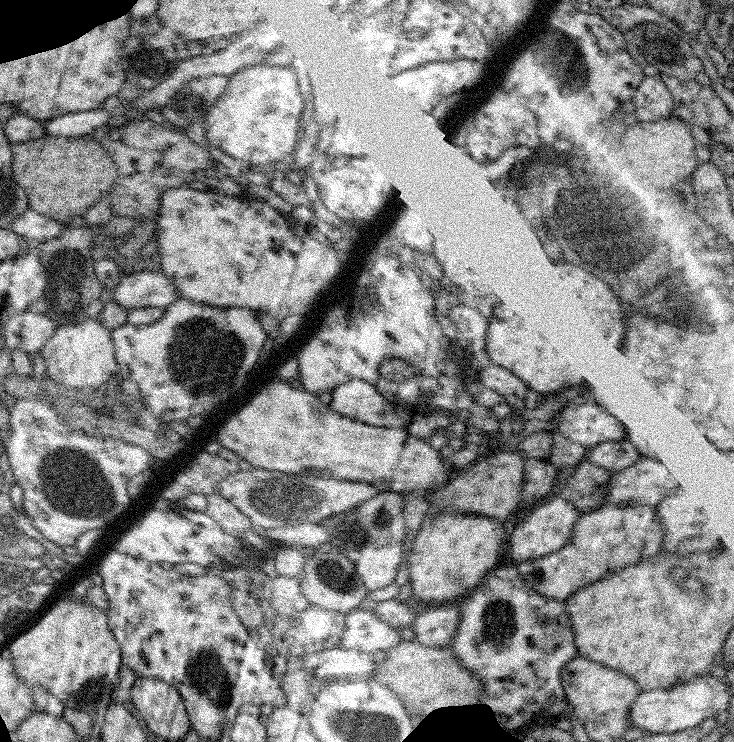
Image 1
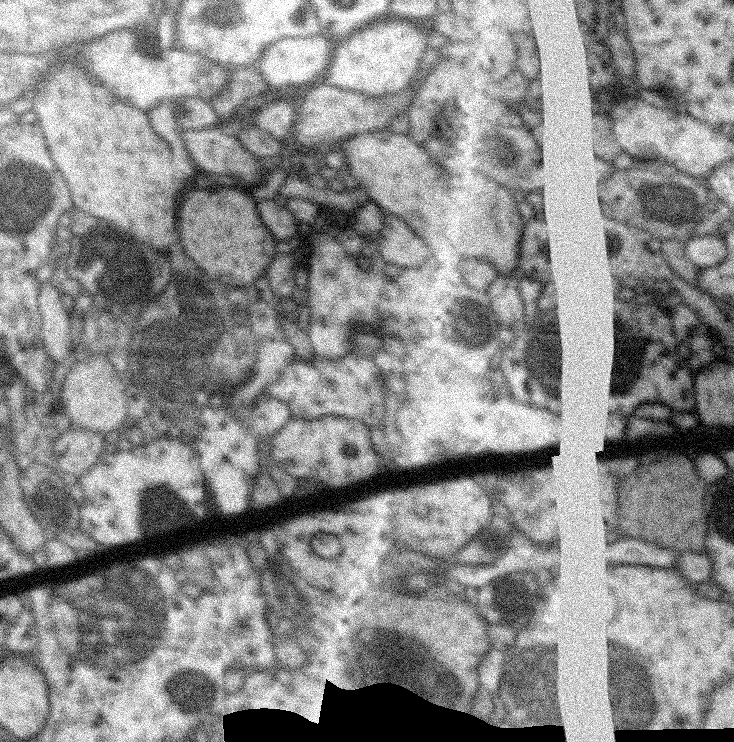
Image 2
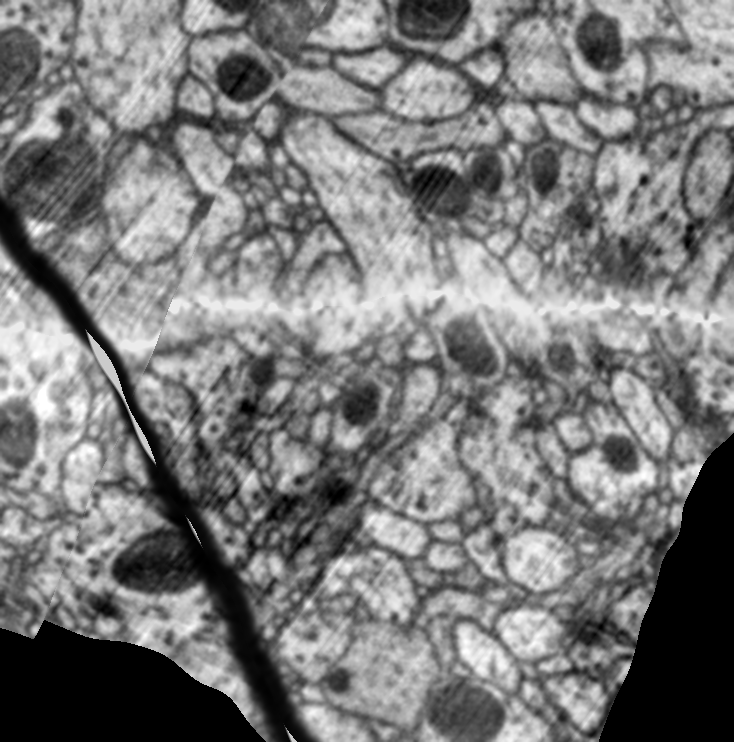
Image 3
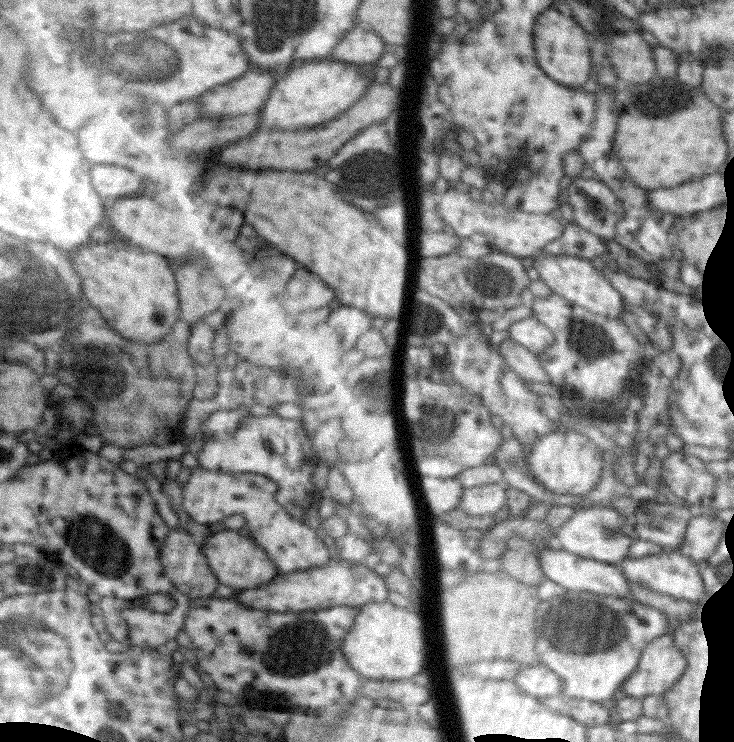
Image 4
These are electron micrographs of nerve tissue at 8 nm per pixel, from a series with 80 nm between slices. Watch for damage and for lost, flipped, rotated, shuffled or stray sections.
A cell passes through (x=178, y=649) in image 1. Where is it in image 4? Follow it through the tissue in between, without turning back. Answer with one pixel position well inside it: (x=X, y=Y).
(x=525, y=124)

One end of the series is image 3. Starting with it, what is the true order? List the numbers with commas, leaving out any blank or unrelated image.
3, 4, 2, 1

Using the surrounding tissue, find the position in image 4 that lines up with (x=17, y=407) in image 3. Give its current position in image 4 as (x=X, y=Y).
(x=89, y=532)

